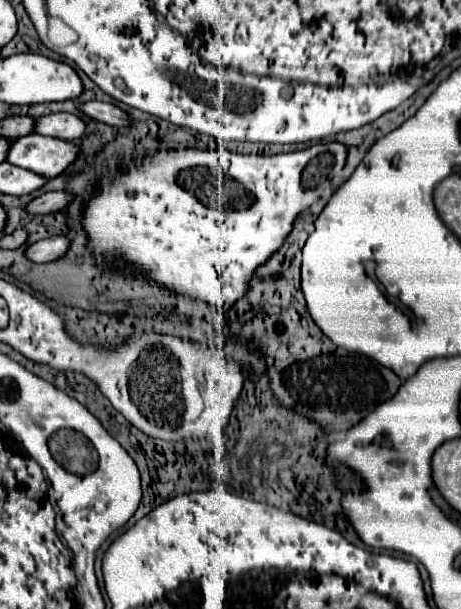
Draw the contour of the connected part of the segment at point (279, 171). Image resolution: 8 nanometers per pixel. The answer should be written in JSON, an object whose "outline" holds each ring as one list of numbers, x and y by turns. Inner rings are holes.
{"outline":[[332,141,272,157,240,155,228,149,162,149,148,157,126,159,118,171,100,175,94,193,84,201,80,223,88,237,86,247,98,263,208,303,224,317,248,293,256,267,262,267,284,245,296,215,314,205,330,183,330,173,344,167,346,151,342,143]]}

